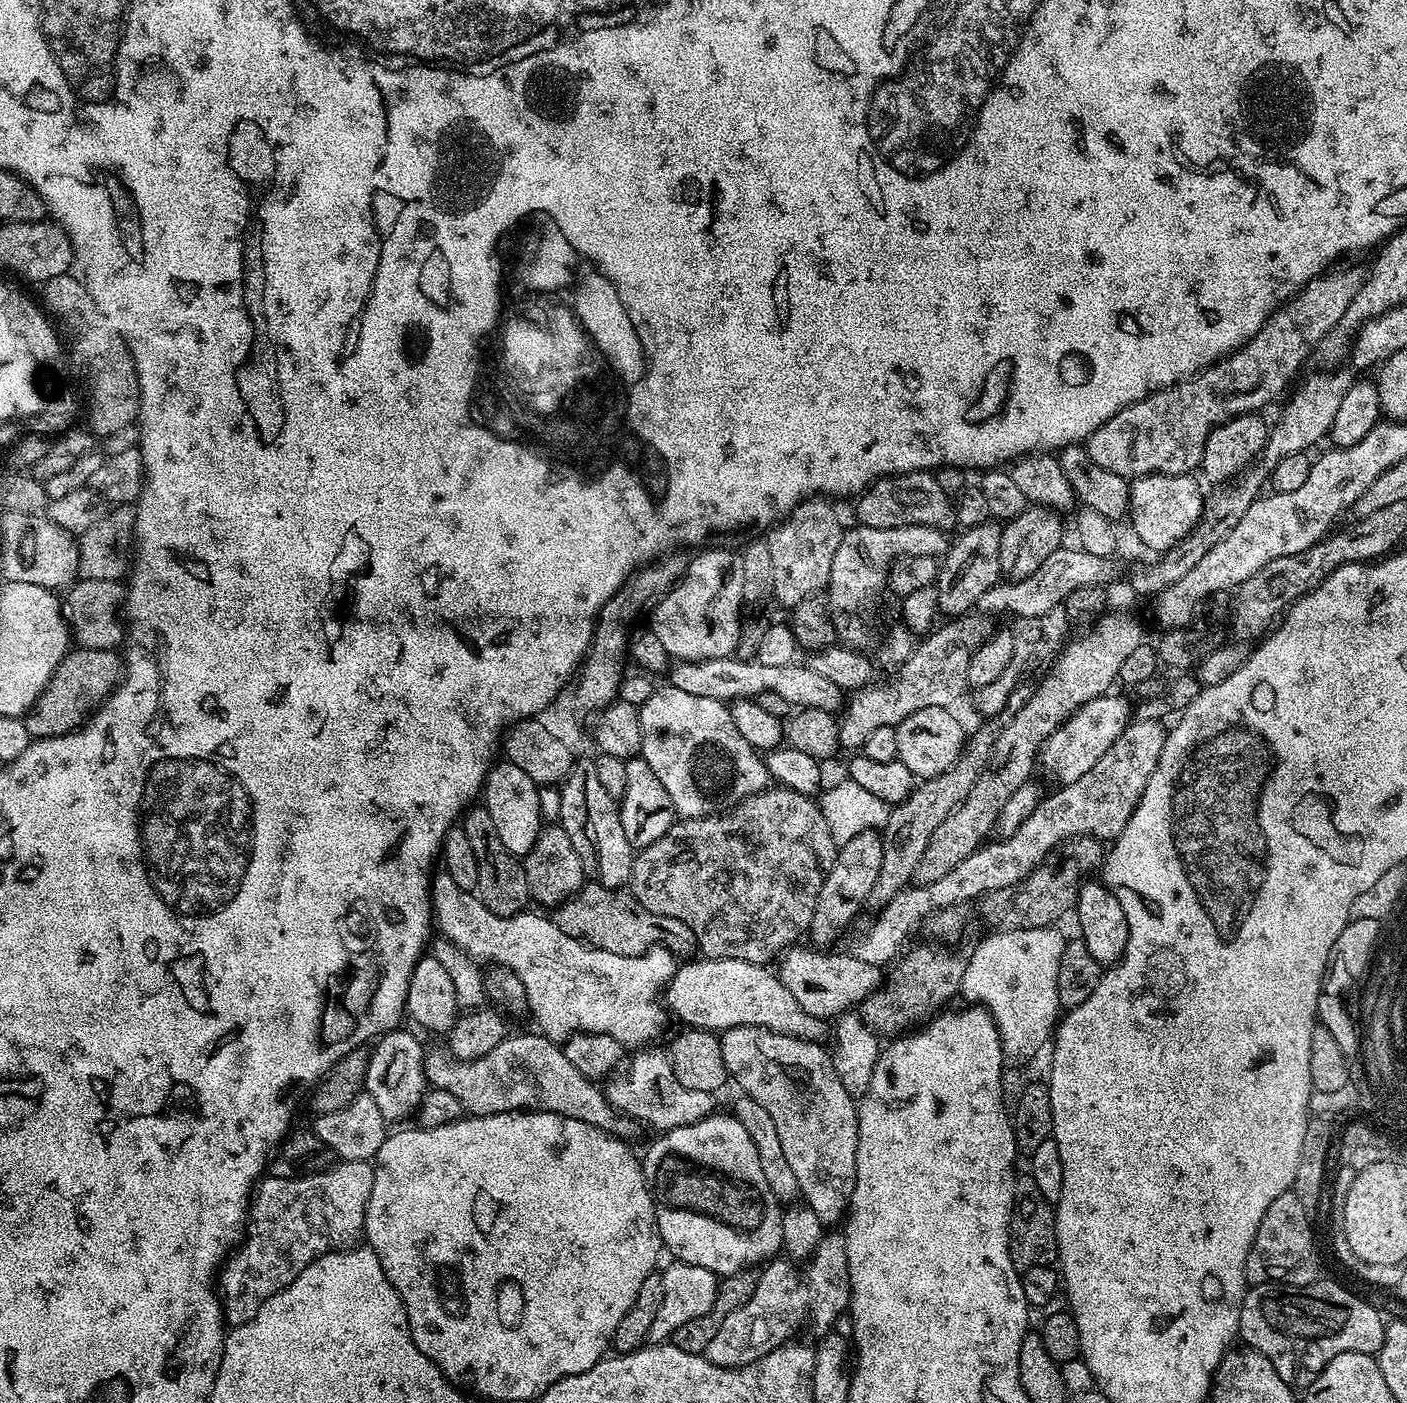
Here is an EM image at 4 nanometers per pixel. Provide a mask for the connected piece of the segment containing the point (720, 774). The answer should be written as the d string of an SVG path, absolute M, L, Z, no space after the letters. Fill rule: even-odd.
M657 687L652 696L639 705L639 755L650 762L650 770L654 770L654 775L660 779L662 786L666 786L666 794L670 794L670 802L674 802L677 817L715 816L727 812L755 792L769 787L770 777L768 767L764 764L764 756L752 748L750 742L742 738L742 734L738 734L731 707L725 701L698 698L698 694L686 694L686 690L663 687Z

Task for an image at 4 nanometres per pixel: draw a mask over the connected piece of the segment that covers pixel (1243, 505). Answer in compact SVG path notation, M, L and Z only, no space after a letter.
M1340 368L1337 372L1316 372L1313 376L1302 380L1291 389L1292 397L1290 397L1290 392L1287 399L1283 401L1285 404L1284 409L1280 412L1280 421L1269 427L1268 441L1264 449L1260 451L1260 455L1252 463L1245 464L1244 471L1231 482L1213 487L1211 489L1213 492L1207 493L1200 520L1190 535L1182 538L1182 542L1175 544L1170 551L1157 555L1153 559L1156 560L1153 564L1133 570L1132 588L1134 591L1155 594L1188 574L1198 564L1202 554L1206 554L1206 550L1210 550L1210 546L1214 546L1214 542L1218 542L1223 536L1230 534L1230 530L1234 530L1234 526L1238 526L1238 518L1242 518L1242 514L1246 514L1246 510L1250 510L1252 503L1260 499L1266 485L1272 479L1274 466L1278 466L1278 462L1282 462L1282 458L1286 458L1289 454L1308 452L1311 444L1316 444L1320 439L1324 440L1329 435L1338 406L1341 405L1342 398L1351 387L1354 375L1348 368Z

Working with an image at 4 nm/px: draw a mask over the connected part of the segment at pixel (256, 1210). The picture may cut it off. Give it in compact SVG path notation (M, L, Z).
M340 1160L320 1171L296 1177L276 1178L268 1174L255 1185L248 1206L246 1235L239 1247L223 1261L218 1272L218 1295L229 1325L247 1322L260 1309L262 1302L294 1282L294 1278L298 1278L298 1274L302 1274L302 1270L306 1270L306 1266L310 1266L310 1262L318 1257L328 1252L351 1250L361 1243L366 1206L374 1186L372 1169L373 1165L366 1160Z

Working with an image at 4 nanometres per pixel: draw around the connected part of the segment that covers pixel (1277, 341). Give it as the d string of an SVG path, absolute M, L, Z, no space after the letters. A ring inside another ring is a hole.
M1338 268L1311 280L1306 288L1280 305L1262 330L1258 330L1258 334L1254 334L1254 338L1246 341L1237 352L1201 368L1193 376L1187 376L1161 392L1151 392L1146 398L1118 410L1114 418L1098 426L1098 430L1088 437L1086 447L1090 458L1098 462L1102 470L1110 470L1125 478L1195 473L1208 435L1235 416L1259 413L1264 410L1260 408L1266 407L1275 396L1283 397L1289 385L1297 379L1296 371L1308 355L1317 351L1320 341L1335 328L1342 314L1346 314L1354 294L1358 294L1366 279L1366 272L1360 268Z

